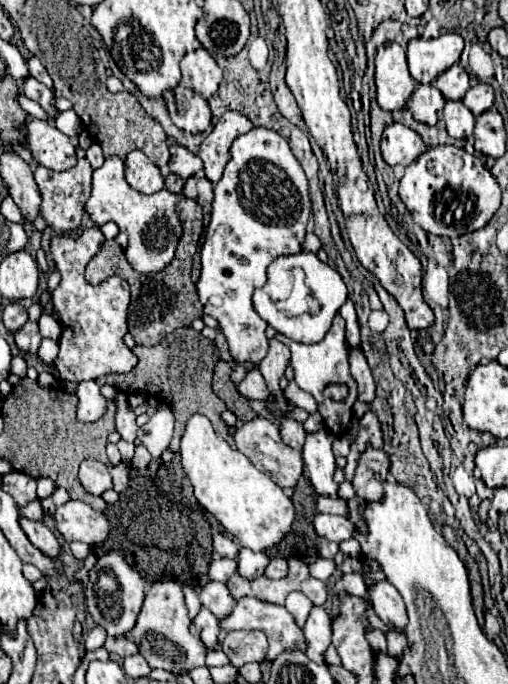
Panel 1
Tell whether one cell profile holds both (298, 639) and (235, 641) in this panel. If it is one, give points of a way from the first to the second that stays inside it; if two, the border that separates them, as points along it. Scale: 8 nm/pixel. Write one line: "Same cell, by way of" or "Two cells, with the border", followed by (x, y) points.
Two cells, with the border (228, 633), (238, 630), (261, 630), (265, 634), (265, 637), (267, 637), (269, 642), (268, 651), (266, 652), (266, 655), (264, 656), (262, 662)

